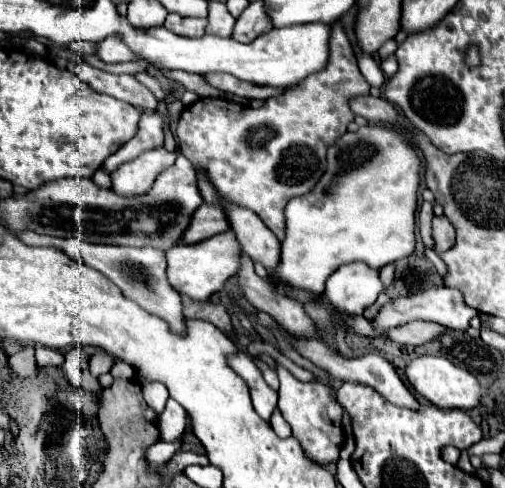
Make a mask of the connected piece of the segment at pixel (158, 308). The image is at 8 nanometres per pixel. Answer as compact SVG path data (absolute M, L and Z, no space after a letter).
M18 233L18 239L22 239L26 245L42 245L42 247L60 247L64 253L72 255L76 261L80 261L86 267L92 267L100 273L104 273L110 281L114 281L128 299L142 305L146 311L158 315L160 319L168 321L170 329L174 333L184 333L184 315L182 315L182 303L180 295L168 285L166 281L166 257L164 251L154 247L118 247L118 245L94 245L86 243L82 239L56 239L56 237L42 237L36 233Z

